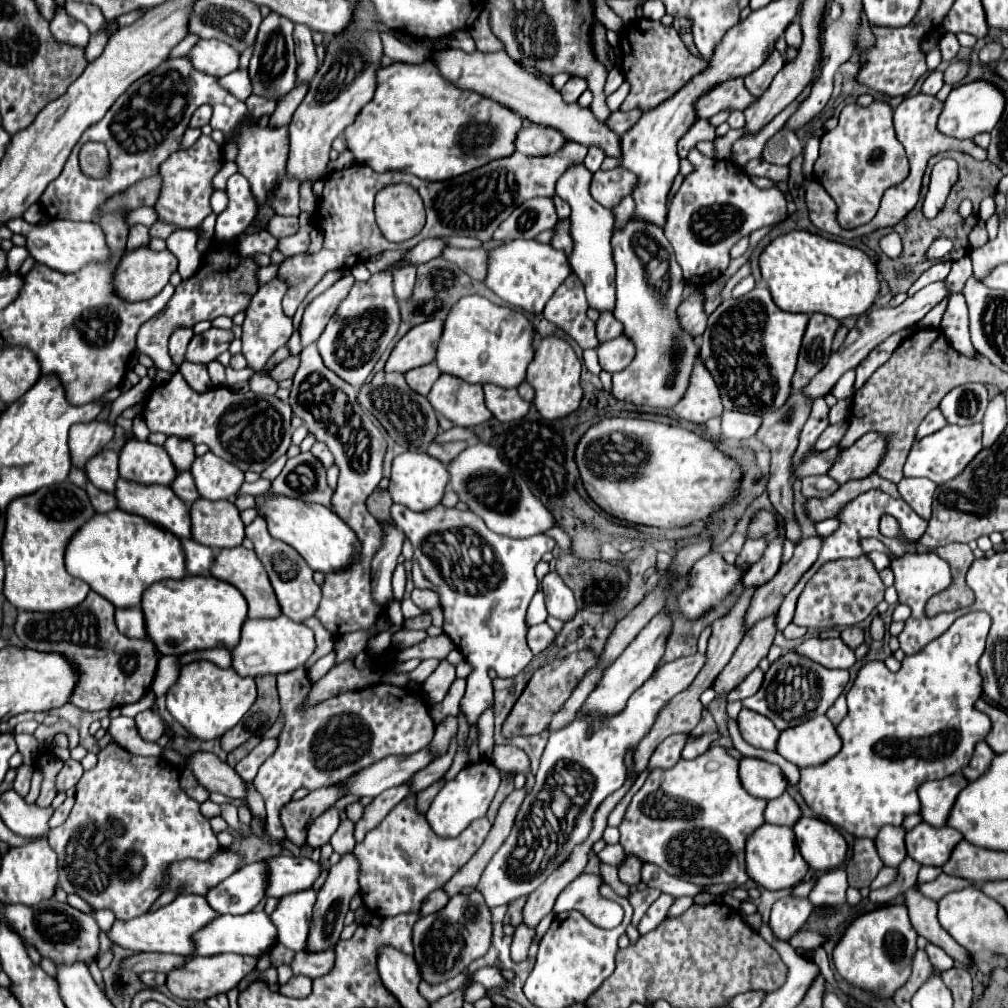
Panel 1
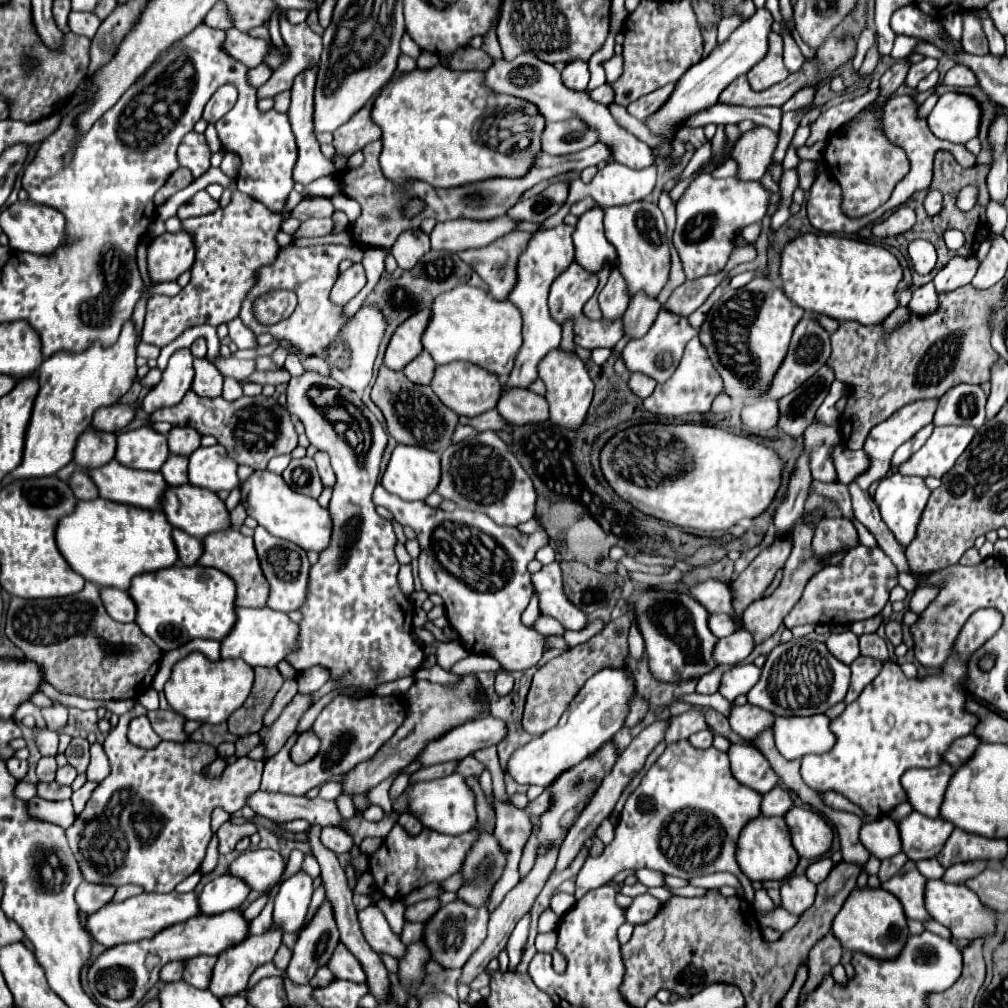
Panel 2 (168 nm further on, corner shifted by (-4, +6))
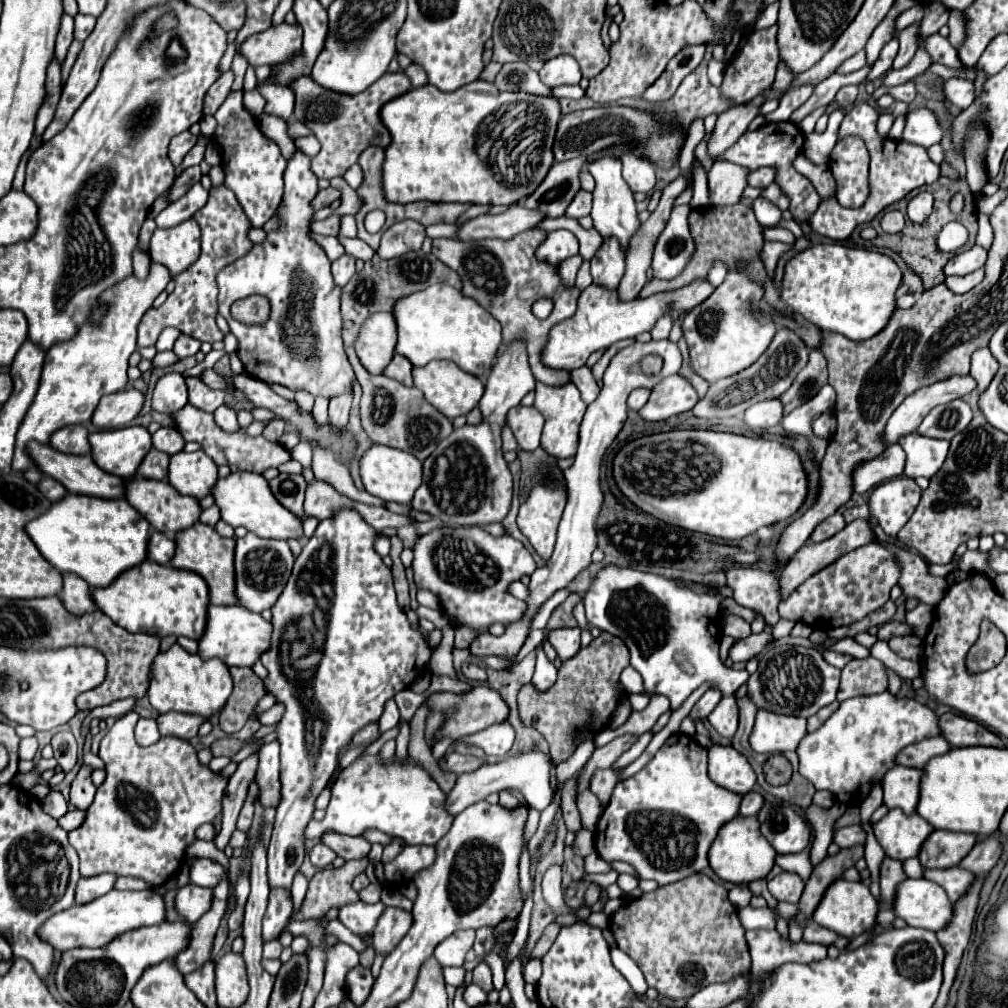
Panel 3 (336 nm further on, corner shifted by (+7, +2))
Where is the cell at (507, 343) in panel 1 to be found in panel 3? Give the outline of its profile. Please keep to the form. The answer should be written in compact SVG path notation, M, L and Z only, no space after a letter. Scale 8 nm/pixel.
M430 285L414 295L398 299L392 307L398 321L396 353L404 355L414 367L422 367L432 359L454 361L462 371L482 377L490 371L490 365L502 345L502 327L486 313L474 299L464 297L450 285Z

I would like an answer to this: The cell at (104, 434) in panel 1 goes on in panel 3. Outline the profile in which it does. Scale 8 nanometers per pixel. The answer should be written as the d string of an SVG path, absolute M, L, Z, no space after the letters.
M124 389L100 399L92 423L100 429L118 429L126 427L134 417L138 417L144 405L144 393L138 389Z

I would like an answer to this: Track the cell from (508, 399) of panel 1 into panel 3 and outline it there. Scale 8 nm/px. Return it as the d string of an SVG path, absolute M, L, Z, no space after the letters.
M518 405L508 411L508 427L512 429L520 449L534 451L540 445L544 417L536 411L536 407Z

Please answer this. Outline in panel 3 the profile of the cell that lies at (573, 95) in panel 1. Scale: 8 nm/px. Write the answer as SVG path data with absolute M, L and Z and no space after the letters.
M558 55L558 59L550 59L544 63L544 67L538 71L542 83L548 87L554 85L574 85L582 79L580 67L572 55Z

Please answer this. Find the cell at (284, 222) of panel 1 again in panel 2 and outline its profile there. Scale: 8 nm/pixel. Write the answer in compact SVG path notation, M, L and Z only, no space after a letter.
M313 197L313 199L303 199L293 211L291 217L305 221L309 217L331 217L333 215L333 205L329 197Z

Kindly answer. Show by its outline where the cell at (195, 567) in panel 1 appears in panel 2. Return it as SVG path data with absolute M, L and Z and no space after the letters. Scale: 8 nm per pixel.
M175 529L173 531L173 541L177 545L181 565L197 565L199 563L199 559L201 559L199 555L203 553L203 543L197 537L185 535L185 531Z

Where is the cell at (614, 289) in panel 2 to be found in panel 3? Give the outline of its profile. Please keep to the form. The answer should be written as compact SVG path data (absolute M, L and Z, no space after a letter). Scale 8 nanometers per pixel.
M610 237L604 239L602 247L592 257L592 277L596 285L604 285L608 289L618 287L622 275L624 275L624 259L626 253L622 251L618 239Z

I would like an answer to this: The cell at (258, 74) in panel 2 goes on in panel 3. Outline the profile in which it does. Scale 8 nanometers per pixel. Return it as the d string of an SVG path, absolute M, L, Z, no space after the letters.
M260 83L258 85L258 91L266 99L264 113L278 115L284 121L290 119L292 109L294 109L294 93L288 87L282 89L282 87L276 87L276 85L270 85L270 83Z

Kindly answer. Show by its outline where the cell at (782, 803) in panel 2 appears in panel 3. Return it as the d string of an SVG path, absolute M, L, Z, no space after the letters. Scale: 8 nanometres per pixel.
M750 791L750 793L746 793L744 797L742 797L742 803L740 803L740 815L742 817L750 817L750 815L758 815L758 811L762 809L762 805L764 805L764 799L762 799L762 795L758 793L758 791Z

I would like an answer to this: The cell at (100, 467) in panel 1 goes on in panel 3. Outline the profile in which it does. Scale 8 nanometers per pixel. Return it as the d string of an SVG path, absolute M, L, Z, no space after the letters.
M74 425L74 427L58 429L58 431L50 437L50 445L52 445L56 451L72 453L72 455L90 453L88 431L86 431L84 425Z

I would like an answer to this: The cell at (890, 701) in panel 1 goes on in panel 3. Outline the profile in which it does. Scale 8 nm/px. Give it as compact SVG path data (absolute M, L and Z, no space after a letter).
M888 691L870 697L852 697L842 701L840 709L822 727L802 739L796 749L800 759L798 771L816 789L826 789L838 801L856 807L868 797L874 781L880 781L894 767L900 749L936 735L940 735L940 729L934 711L912 699L898 699Z

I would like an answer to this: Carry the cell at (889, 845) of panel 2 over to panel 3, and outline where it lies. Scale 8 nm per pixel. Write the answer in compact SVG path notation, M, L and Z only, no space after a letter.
M848 825L834 831L834 843L838 847L854 847L858 843L866 841L866 833L860 825Z

